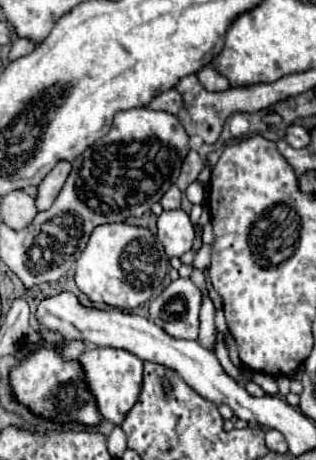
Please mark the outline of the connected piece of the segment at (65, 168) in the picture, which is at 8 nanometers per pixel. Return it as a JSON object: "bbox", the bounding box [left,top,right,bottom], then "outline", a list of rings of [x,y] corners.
{"bbox":[36,160,72,210],"outline":[[[62,160],[62,162],[58,162],[58,164],[52,168],[52,172],[40,182],[38,194],[36,194],[36,208],[38,208],[38,210],[48,210],[48,208],[52,206],[52,202],[56,200],[60,188],[64,186],[64,180],[68,178],[70,168],[72,168],[72,164],[66,162],[66,160]]]}

